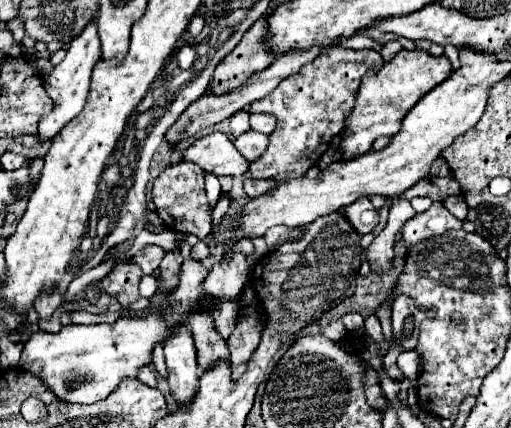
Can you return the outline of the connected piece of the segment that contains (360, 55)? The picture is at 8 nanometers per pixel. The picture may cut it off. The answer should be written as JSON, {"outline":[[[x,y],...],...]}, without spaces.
{"outline":[[[343,46],[325,48],[297,74],[285,78],[269,96],[253,102],[249,112],[273,114],[277,126],[269,134],[265,154],[251,162],[251,176],[257,180],[277,182],[305,176],[305,172],[319,162],[331,140],[343,130],[345,116],[353,110],[353,96],[357,94],[365,72],[381,68],[381,64],[383,58],[375,50],[351,50]]]}

